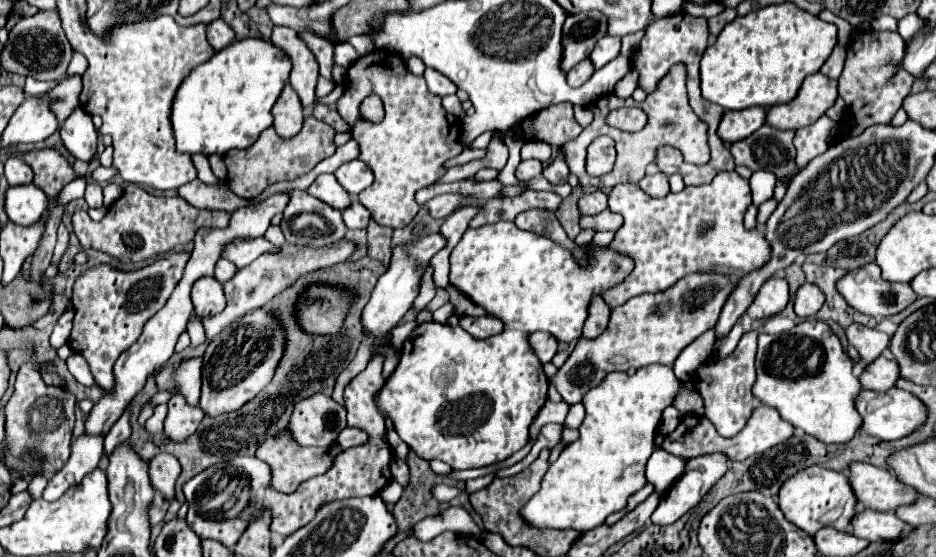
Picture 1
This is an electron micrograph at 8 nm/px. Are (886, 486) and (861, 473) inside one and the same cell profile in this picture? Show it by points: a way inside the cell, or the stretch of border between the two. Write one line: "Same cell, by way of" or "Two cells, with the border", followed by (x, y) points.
Same cell, by way of (875, 478)

